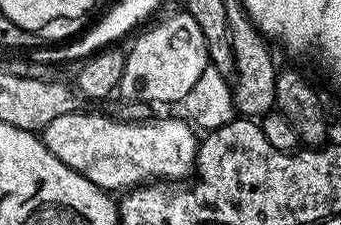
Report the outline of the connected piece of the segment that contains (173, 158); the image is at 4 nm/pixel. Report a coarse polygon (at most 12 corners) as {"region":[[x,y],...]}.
{"region":[[78,109],[44,129],[48,151],[102,191],[194,174],[182,119]]}

